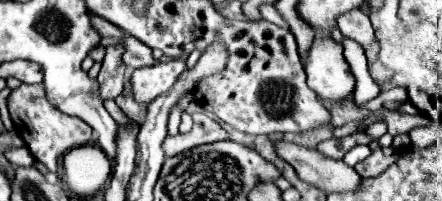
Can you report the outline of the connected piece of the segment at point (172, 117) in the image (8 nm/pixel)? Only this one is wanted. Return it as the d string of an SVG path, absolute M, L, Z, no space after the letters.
M178 102L173 106L168 119L168 135L174 136L179 133L182 111L178 107Z

